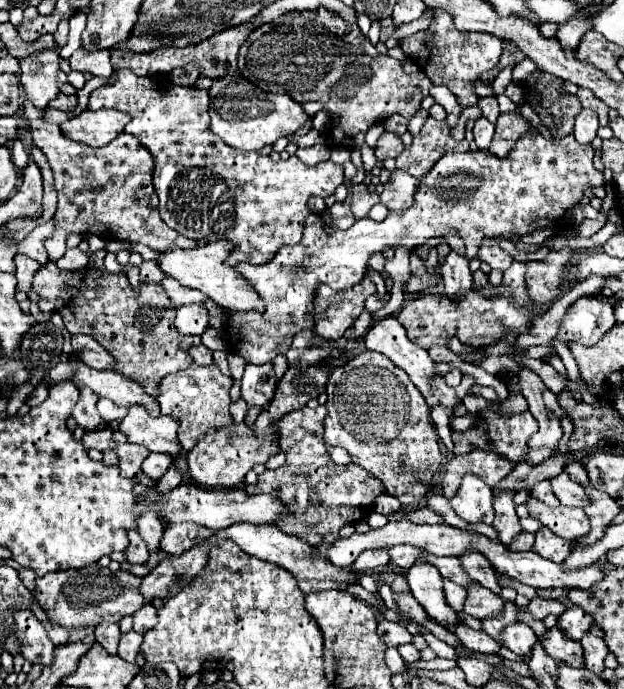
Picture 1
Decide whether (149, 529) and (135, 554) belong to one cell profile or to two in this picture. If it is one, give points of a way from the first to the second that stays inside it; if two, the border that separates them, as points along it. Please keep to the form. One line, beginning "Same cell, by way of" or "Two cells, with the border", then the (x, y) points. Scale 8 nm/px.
Two cells, with the border (138, 530), (139, 534), (141, 534), (142, 536), (142, 539), (145, 541), (146, 547), (149, 549), (150, 553)

